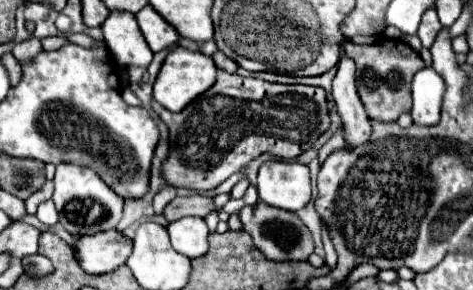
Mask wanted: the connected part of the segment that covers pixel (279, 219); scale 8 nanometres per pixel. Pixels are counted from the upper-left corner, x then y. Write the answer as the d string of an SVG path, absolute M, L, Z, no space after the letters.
M257 201L255 205L245 205L243 213L239 211L239 217L243 221L245 231L253 237L257 249L273 261L305 261L313 253L313 237L309 229L303 225L303 221L297 217L297 213L277 209L271 205L265 205Z

